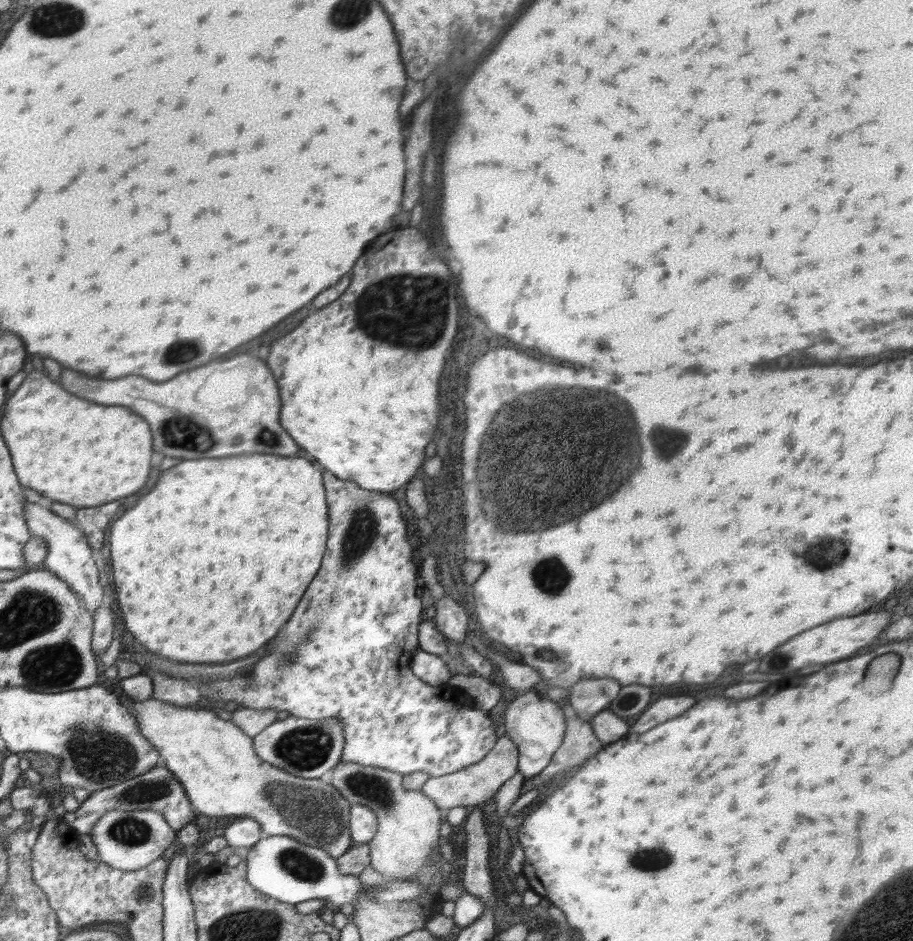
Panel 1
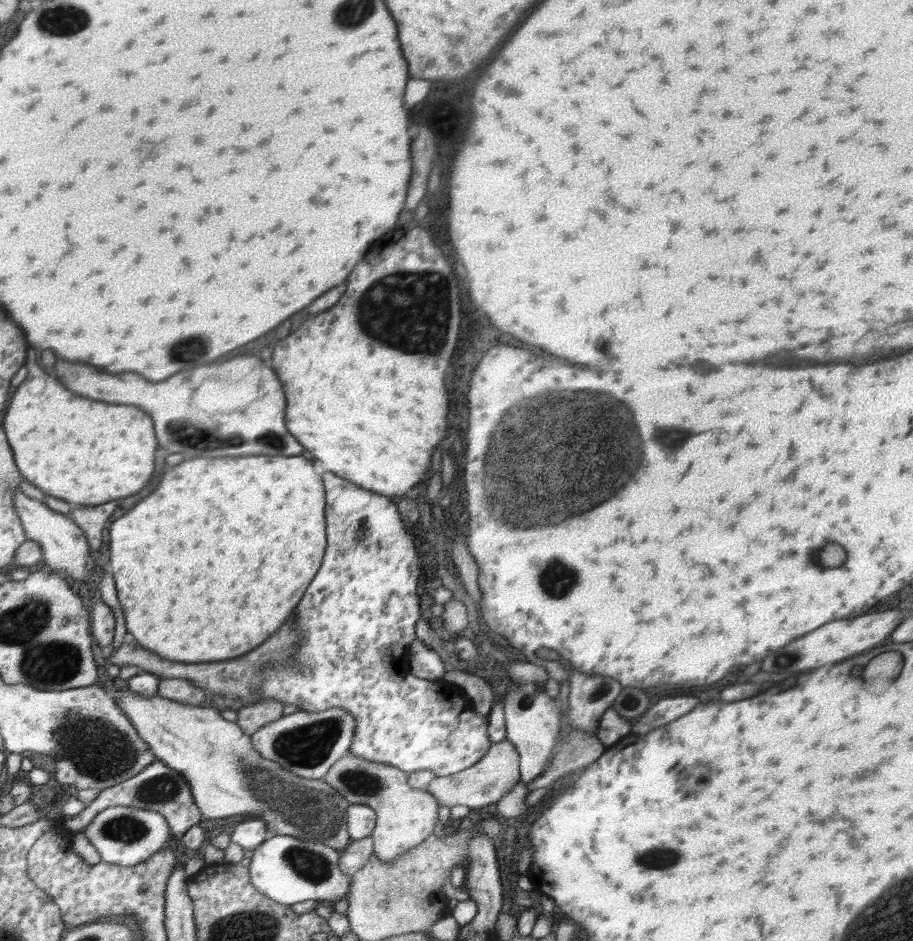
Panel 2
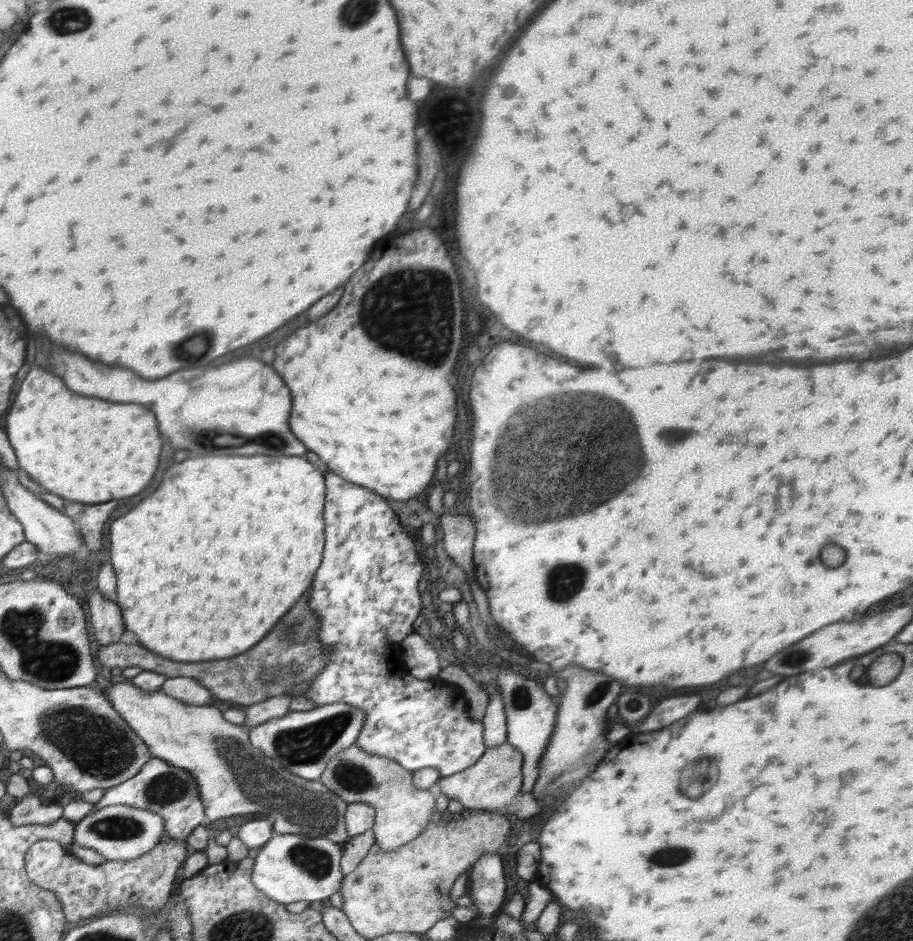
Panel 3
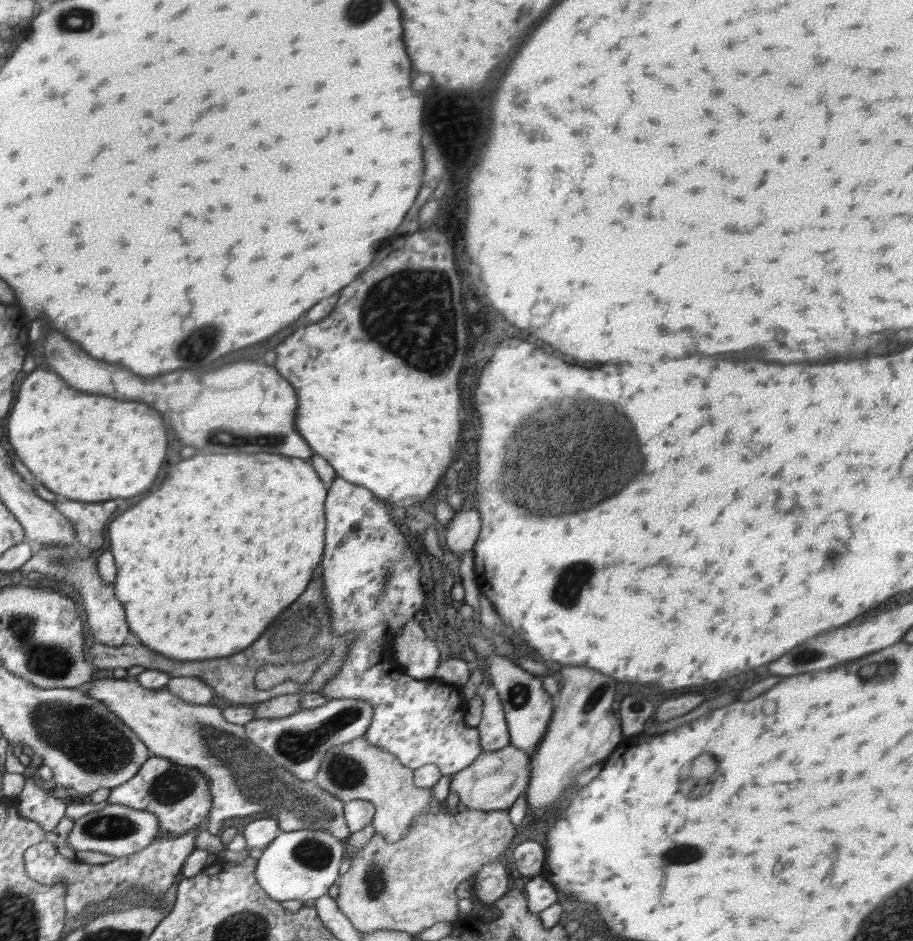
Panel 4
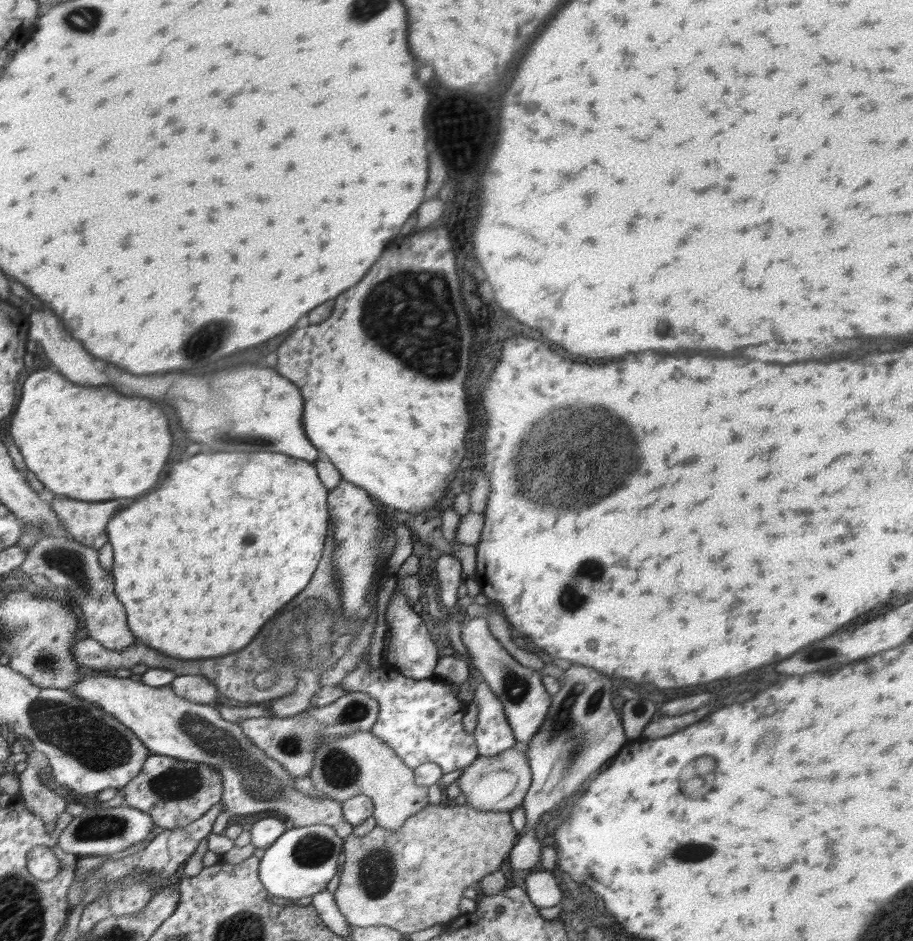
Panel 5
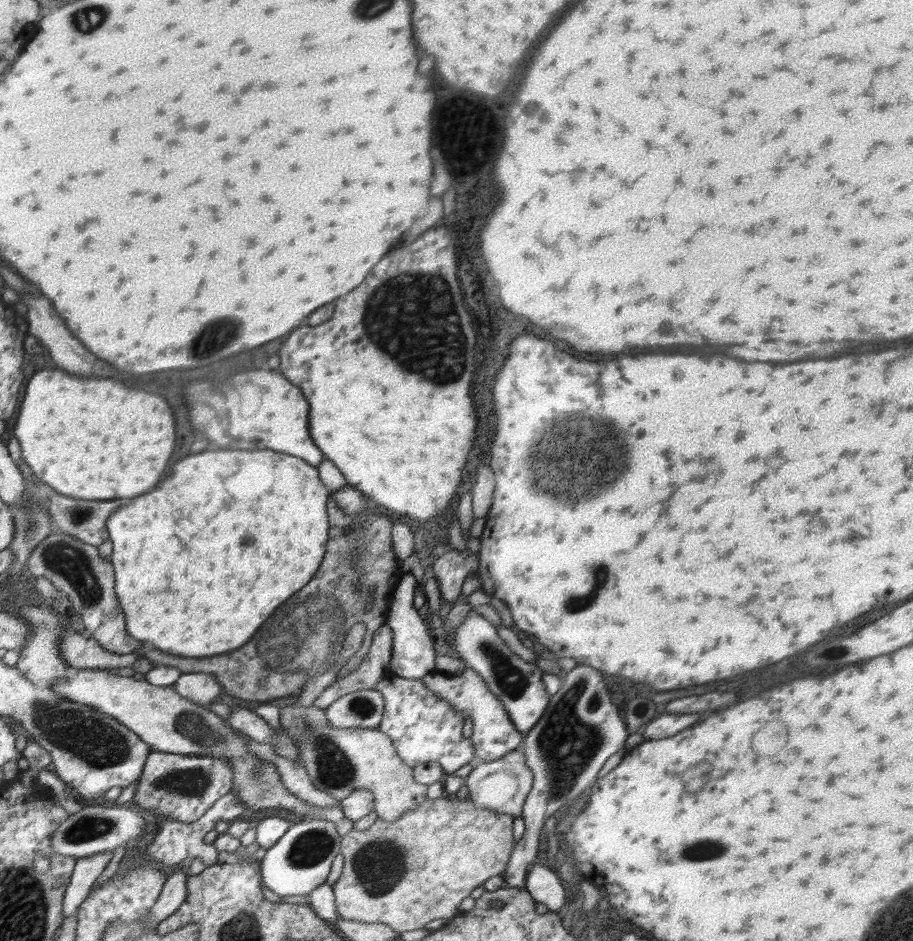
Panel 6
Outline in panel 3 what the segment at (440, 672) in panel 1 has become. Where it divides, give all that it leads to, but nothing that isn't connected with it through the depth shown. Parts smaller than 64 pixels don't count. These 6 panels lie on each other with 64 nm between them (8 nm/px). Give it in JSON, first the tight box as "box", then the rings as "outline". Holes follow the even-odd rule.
{"box":[400,630,442,680],"outline":[[[415,630],[400,643],[401,659],[409,669],[409,674],[420,680],[438,676],[442,669],[436,648]]]}

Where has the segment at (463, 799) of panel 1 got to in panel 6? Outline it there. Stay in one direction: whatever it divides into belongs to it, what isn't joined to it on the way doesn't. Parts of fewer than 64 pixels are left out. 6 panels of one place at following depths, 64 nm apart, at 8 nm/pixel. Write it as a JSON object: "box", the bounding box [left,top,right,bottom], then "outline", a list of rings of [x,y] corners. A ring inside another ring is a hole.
{"box":[464,749,533,818],"outline":[[[516,749],[492,762],[476,760],[476,767],[464,780],[464,785],[468,787],[469,797],[475,808],[491,809],[496,813],[508,814],[513,818],[522,814],[526,797],[533,786],[532,771],[526,764],[524,753]]]}

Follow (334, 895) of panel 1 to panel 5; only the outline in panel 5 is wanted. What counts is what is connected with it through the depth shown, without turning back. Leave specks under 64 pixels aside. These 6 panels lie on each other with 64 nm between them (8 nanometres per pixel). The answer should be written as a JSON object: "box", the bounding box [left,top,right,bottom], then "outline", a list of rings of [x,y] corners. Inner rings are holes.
{"box":[258,824,343,899],"outline":[[[324,824],[290,827],[274,842],[259,862],[258,876],[270,895],[299,899],[327,888],[341,864],[343,840]]]}

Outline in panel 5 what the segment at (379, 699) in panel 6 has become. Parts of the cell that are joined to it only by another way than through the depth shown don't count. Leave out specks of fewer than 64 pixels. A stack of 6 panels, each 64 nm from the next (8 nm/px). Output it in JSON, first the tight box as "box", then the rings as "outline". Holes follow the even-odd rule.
{"box":[238,692,380,778],"outline":[[[366,692],[346,693],[344,696],[330,702],[328,706],[304,710],[292,717],[258,717],[238,720],[242,732],[254,743],[254,746],[274,760],[277,760],[290,776],[308,778],[314,751],[330,739],[338,739],[344,735],[352,735],[358,731],[370,731],[378,720],[380,705],[378,699]]]}

